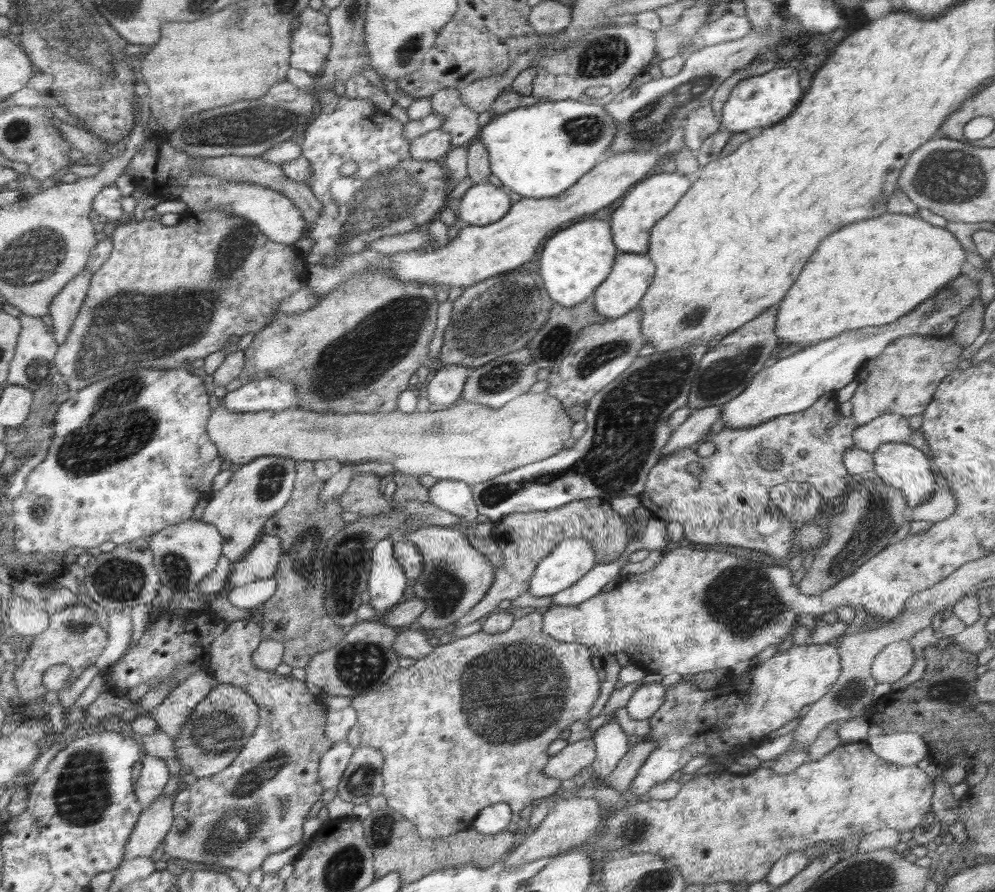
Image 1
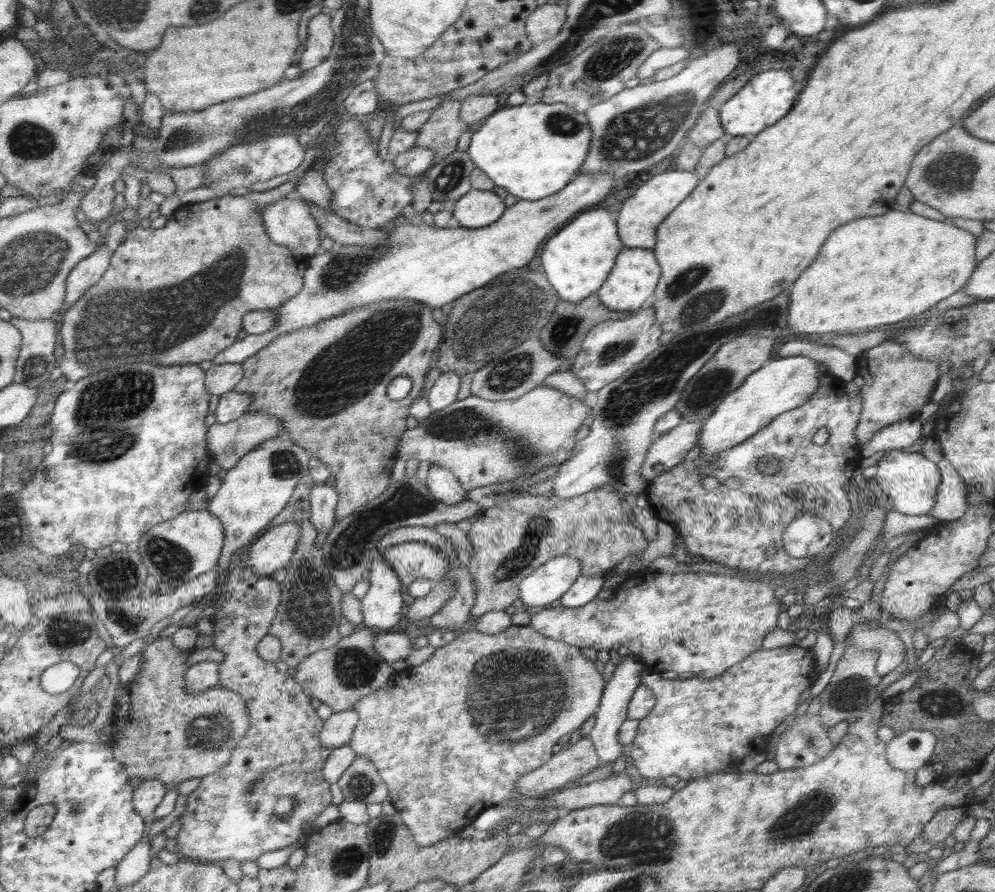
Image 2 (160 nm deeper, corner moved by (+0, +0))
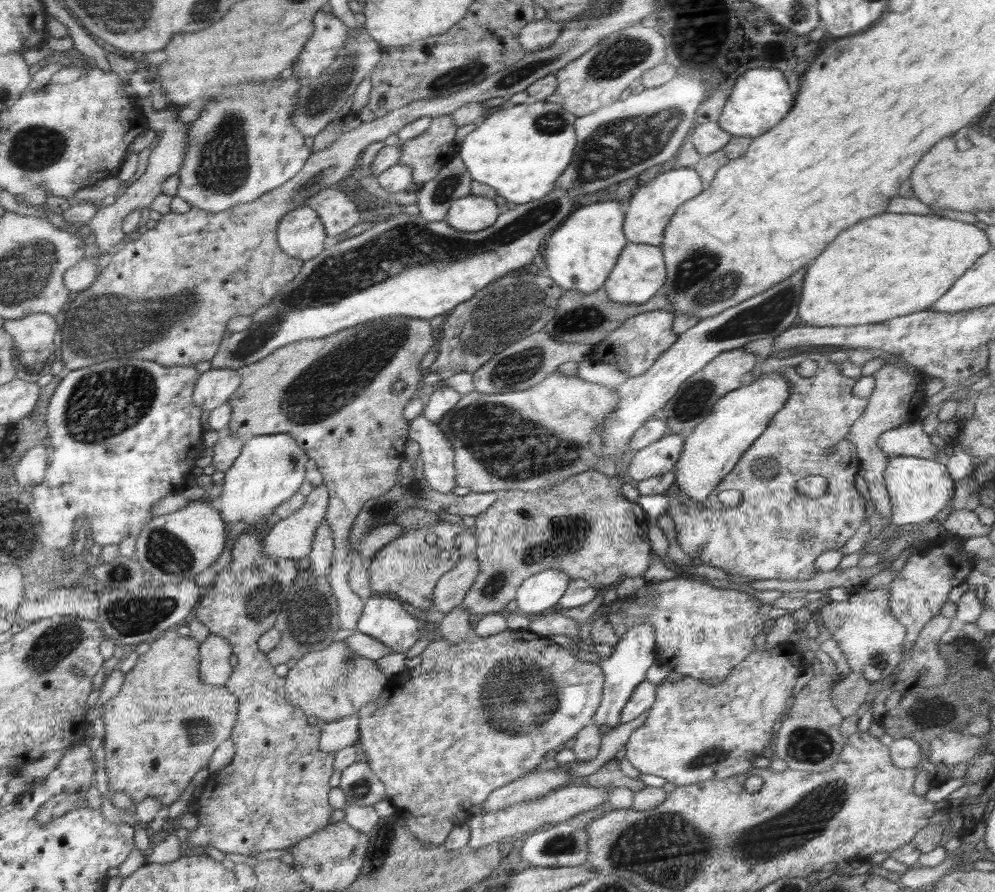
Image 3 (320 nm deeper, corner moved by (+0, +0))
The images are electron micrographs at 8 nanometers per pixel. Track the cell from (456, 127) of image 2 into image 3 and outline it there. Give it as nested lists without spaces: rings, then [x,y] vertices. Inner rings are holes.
[[[451,114],[436,116],[430,127],[417,139],[402,145],[400,165],[412,169],[412,188],[433,180],[442,167],[458,156],[459,145],[454,142],[457,127]]]

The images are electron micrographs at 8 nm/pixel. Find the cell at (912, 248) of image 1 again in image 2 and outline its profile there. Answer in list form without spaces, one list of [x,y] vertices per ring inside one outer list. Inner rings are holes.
[[[892,209],[882,216],[848,222],[828,236],[818,258],[792,284],[787,334],[811,339],[834,333],[850,335],[923,314],[963,288],[977,268],[975,254],[976,237],[949,221]]]

